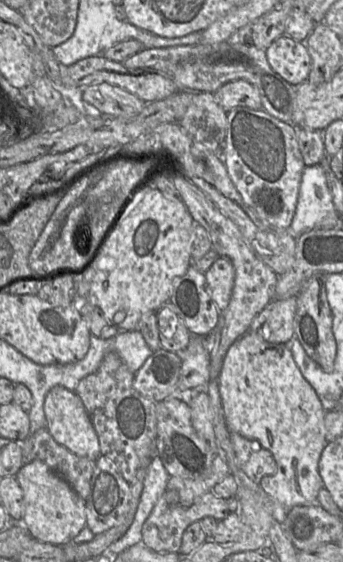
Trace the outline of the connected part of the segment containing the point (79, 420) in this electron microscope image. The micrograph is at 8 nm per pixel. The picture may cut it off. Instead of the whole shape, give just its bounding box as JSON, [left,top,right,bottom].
[44,386,101,460]

